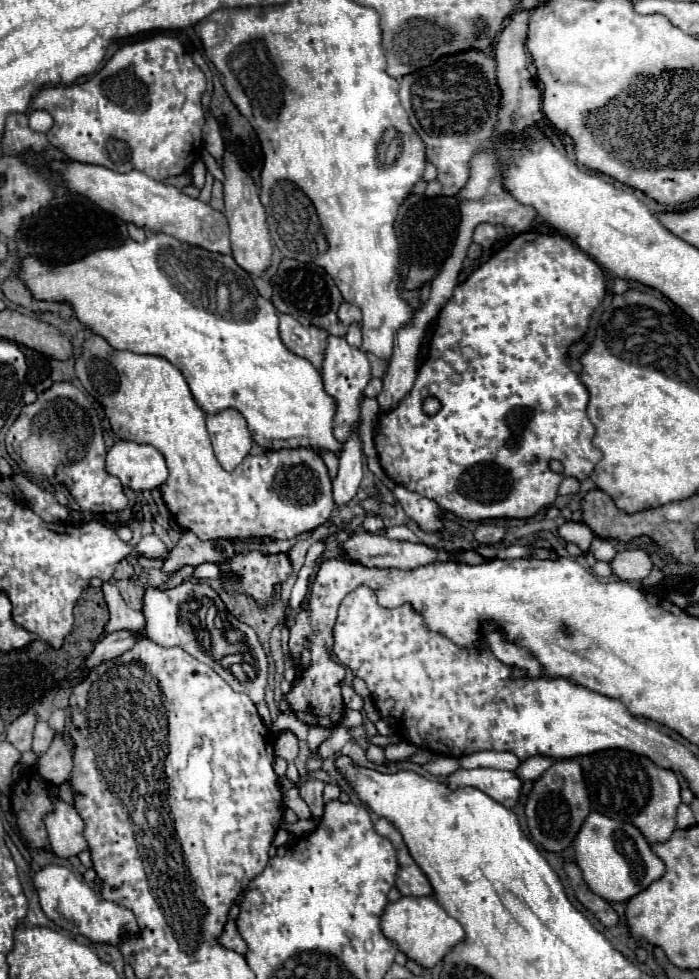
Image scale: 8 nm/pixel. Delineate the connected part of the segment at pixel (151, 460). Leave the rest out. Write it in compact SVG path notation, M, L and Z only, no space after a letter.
M118 441L106 457L106 473L120 479L122 487L132 491L150 491L166 481L168 469L162 455L134 441Z

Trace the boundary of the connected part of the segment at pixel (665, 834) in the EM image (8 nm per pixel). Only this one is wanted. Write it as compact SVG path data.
M624 749L596 751L580 757L580 765L594 811L616 821L632 823L642 831L648 843L662 843L674 833L676 809L680 805L680 783L672 769L658 767L648 757Z

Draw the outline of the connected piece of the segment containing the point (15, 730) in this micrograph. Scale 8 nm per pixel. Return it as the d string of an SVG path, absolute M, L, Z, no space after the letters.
M28 709L24 715L20 715L14 723L8 725L8 729L6 729L6 739L8 739L20 753L32 749L32 733L34 733L36 721L38 721L36 711L34 711L34 709Z

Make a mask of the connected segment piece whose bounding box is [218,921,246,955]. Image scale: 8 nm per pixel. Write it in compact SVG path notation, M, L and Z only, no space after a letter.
M228 921L226 923L226 927L224 927L224 931L222 931L222 935L220 935L218 941L220 941L222 947L226 947L230 951L236 951L238 955L246 953L246 943L242 941L242 937L236 931L236 921Z

